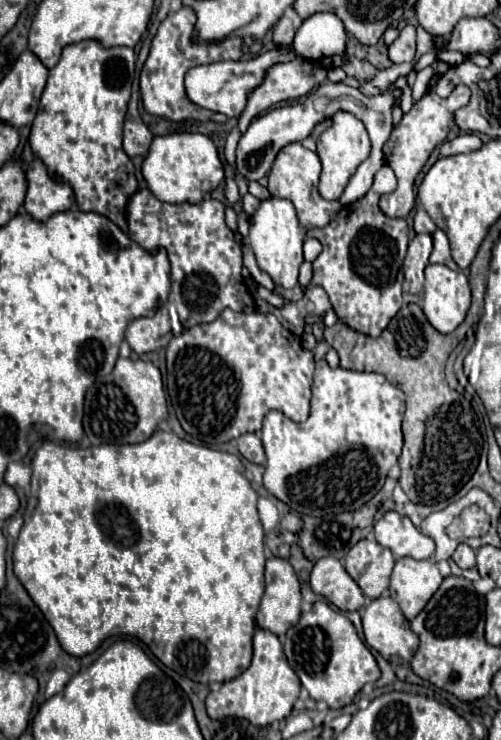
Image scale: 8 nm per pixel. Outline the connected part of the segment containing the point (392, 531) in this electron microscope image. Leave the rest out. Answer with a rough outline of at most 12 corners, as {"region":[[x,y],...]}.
{"region":[[386,512],[374,526],[376,540],[396,558],[426,560],[434,540],[408,516]]}

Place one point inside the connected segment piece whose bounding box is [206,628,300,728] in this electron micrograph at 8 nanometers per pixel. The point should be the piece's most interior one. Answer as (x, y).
(266, 692)

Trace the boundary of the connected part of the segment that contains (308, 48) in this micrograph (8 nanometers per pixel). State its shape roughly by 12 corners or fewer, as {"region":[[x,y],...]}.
{"region":[[336,14],[304,20],[294,36],[300,58],[344,54],[346,30]]}

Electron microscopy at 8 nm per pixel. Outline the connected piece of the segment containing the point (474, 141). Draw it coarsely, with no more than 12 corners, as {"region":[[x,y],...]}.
{"region":[[462,134],[444,142],[442,156],[466,154],[482,148],[476,134]]}

